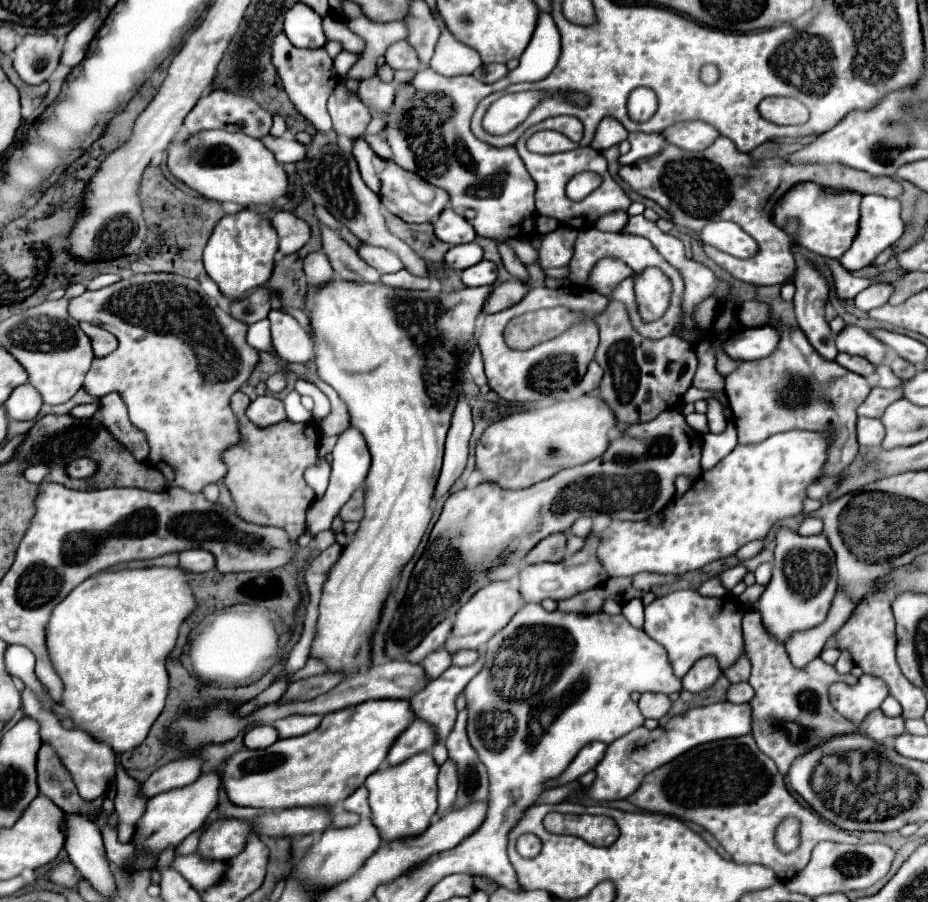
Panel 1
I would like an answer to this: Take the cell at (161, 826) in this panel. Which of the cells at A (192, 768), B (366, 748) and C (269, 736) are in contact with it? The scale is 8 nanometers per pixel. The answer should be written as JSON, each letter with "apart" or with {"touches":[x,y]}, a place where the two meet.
{"A":{"touches":[176,788]},"B":{"touches":[220,778]},"C":"apart"}

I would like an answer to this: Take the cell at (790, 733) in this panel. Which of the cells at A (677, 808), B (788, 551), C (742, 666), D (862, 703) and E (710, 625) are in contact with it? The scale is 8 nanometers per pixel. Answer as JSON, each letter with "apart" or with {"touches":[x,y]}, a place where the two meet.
{"A":{"touches":[767,755]},"B":{"touches":[767,628]},"C":{"touches":[751,664]},"D":{"touches":[837,711]},"E":{"touches":[742,629]}}

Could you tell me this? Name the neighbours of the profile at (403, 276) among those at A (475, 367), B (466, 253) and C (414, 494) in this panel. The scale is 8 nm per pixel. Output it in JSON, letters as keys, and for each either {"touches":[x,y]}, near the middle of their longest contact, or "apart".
{"A":"apart","B":"apart","C":{"touches":[401,288]}}

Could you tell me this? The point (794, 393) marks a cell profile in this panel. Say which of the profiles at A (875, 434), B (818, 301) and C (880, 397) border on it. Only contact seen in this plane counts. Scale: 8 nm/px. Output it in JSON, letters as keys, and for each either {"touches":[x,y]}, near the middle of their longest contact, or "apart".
{"A":{"touches":[856,434]},"B":{"touches":[813,347]},"C":{"touches":[863,401]}}

